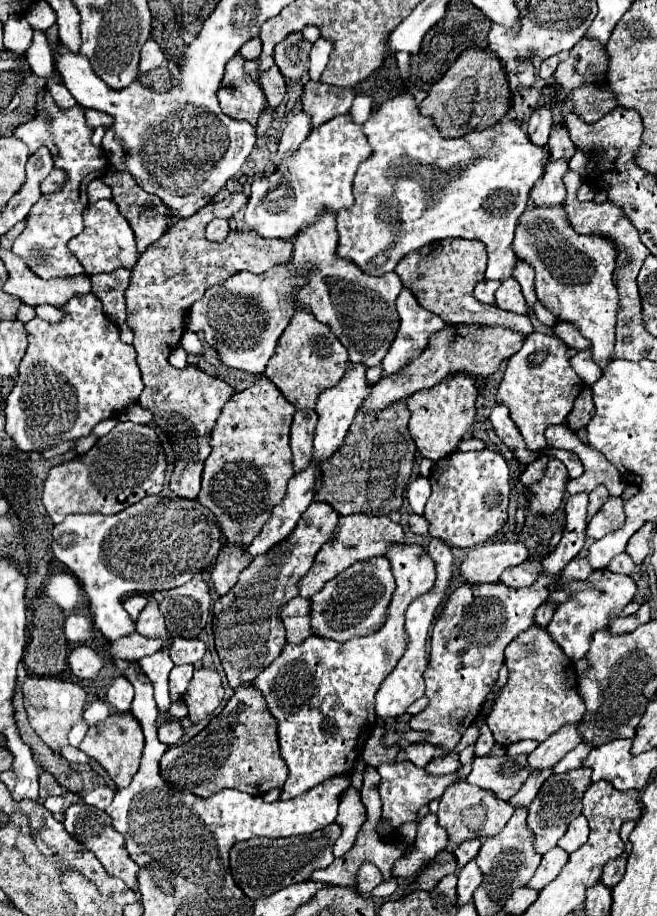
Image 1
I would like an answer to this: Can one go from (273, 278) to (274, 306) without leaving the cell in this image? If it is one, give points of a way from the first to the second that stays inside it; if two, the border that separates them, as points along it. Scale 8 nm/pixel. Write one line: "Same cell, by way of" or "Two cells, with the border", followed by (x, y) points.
Same cell, by way of (267, 292)

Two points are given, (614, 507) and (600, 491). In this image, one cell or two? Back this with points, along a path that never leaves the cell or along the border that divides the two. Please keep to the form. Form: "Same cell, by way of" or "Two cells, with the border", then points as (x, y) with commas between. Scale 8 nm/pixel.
Two cells, with the border (588, 517), (594, 516), (600, 510), (600, 507), (608, 500), (608, 497), (610, 495)

